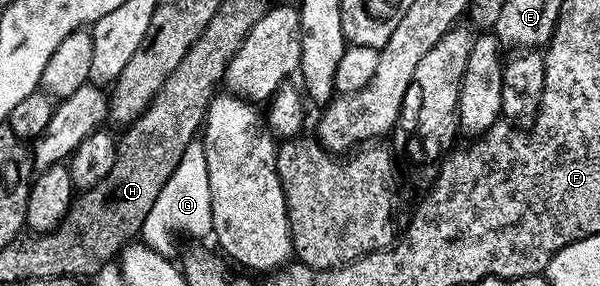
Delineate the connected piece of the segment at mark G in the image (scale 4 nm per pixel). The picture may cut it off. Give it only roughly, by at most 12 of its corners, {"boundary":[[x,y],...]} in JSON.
{"boundary":[[206,146],[184,151],[140,237],[169,258],[178,237],[210,237]]}

